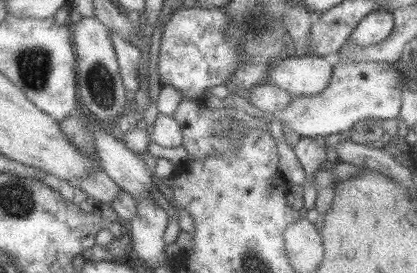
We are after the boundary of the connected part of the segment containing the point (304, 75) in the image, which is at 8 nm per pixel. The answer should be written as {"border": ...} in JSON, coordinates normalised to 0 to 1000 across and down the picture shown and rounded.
{"border":[[[695,201],[657,223],[635,304],[691,333],[705,359],[763,344],[787,319],[799,220],[758,201]]]}

